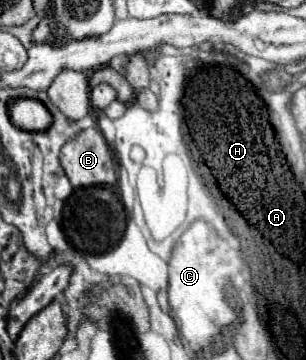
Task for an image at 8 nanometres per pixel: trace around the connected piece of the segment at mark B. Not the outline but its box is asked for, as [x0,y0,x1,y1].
[61,128,115,186]

